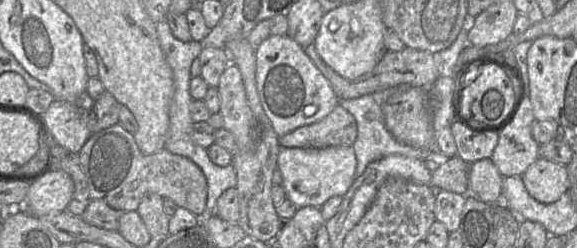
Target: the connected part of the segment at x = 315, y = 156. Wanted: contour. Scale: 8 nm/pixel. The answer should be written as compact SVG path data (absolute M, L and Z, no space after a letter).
M352 146L324 148L279 147L277 169L282 174L282 186L286 197L297 208L313 206L320 208L333 196L344 196L354 182L356 156Z

